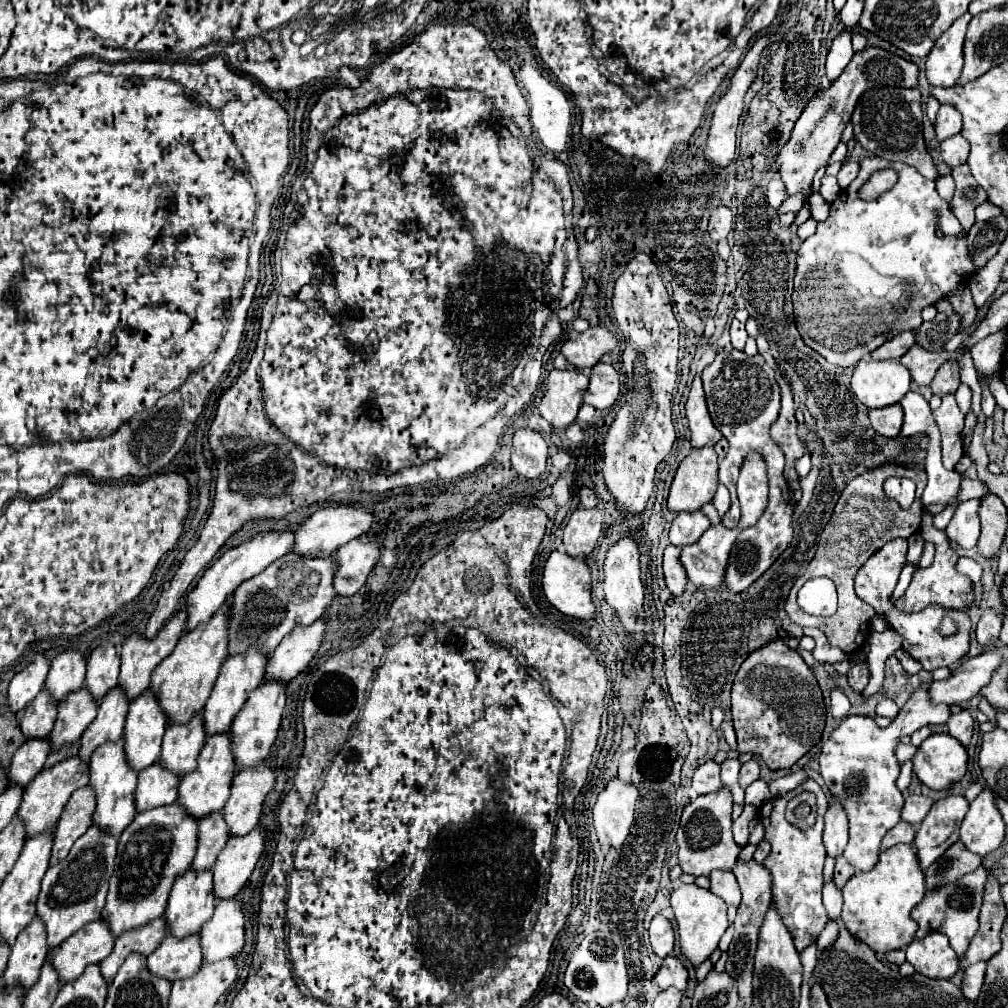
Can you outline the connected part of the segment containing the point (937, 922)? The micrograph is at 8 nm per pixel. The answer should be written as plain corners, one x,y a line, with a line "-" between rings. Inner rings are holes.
979,866
975,872
965,874
961,880
953,884
945,884
937,892
927,892
925,900
911,912
913,920
919,924
919,930
915,934
915,940
923,940
929,932
941,932
949,938
951,948
955,950
957,958
963,960
975,932
979,930
979,906
983,898
983,886
987,880
987,870

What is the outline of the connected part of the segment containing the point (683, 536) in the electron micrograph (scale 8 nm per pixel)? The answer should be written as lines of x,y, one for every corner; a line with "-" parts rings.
679,512
669,530
669,542
673,546
687,546
699,540
699,536
711,526
701,512

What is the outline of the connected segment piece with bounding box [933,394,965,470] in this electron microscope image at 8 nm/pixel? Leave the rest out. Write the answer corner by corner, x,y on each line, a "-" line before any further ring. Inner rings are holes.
943,396
943,404
933,410
935,422
943,434
943,466
947,470
953,470
953,466
963,456
963,444
961,444
961,430
963,430
963,418
965,414
959,410
955,396

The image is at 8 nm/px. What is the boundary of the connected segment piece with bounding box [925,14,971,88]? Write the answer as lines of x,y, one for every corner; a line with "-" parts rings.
963,14
947,32
943,32
943,36
939,36
939,40
935,40
935,48
931,48
925,58
929,84
939,84
943,88
955,86
963,68
963,40
969,20
971,14

